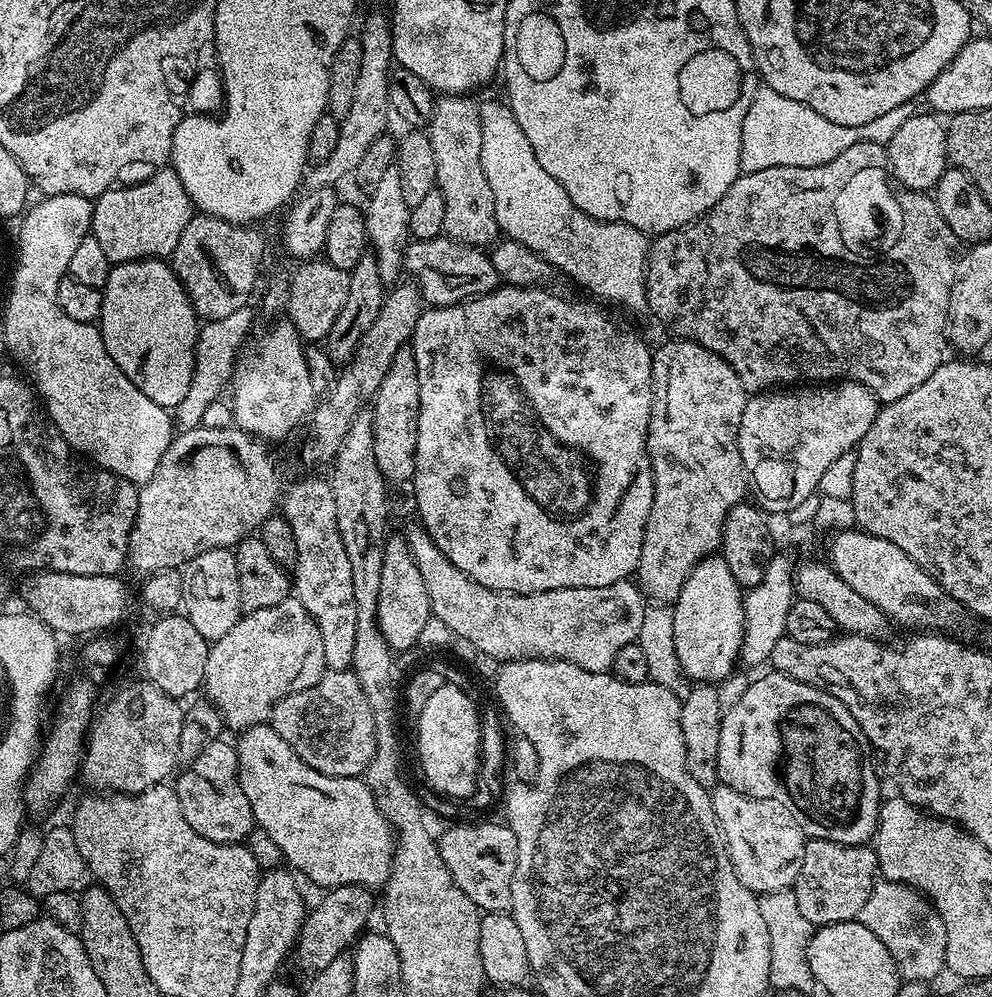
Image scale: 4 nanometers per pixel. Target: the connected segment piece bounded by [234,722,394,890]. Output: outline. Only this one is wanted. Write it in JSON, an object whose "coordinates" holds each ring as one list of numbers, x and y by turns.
{"coordinates":[[271,723,255,724,243,729,237,736,240,737,235,737,234,743,240,781,250,801,255,827,272,839,285,861,288,859,287,867,322,886,324,890,352,884,369,888,383,887,392,869,394,833,367,783,354,776,327,776,314,770,314,766,302,762,302,758,294,754,290,742,285,742,273,730]]}

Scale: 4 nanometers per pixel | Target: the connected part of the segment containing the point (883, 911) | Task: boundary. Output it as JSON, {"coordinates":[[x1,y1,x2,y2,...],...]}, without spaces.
{"coordinates":[[877,879,858,919,890,950,890,958,894,958,896,969,905,981,932,980,945,971,946,926,942,926,942,918,932,901,918,889,902,882]]}

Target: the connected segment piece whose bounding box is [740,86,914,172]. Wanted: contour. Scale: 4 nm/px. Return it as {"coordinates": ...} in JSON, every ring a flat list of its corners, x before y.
{"coordinates":[[757,87,750,110,746,110,746,118,742,122,741,169,753,172,770,170,770,166,822,166,838,158,842,150,850,150,850,146,860,140,887,145,888,140,894,138,900,127,914,115,912,107,911,103,894,106,894,110,882,114,882,118,874,118,874,122,866,122,862,126,838,126,838,122,822,118,818,110,810,110,808,104,794,102,794,98,786,98,773,88]]}

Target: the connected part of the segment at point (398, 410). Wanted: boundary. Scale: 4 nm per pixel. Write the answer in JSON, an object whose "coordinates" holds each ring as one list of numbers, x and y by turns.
{"coordinates":[[405,346,394,354,386,378,378,386,370,404,374,422,374,458,385,481,393,485,411,481,416,469,416,447,418,446,418,366,414,362,411,347]]}

